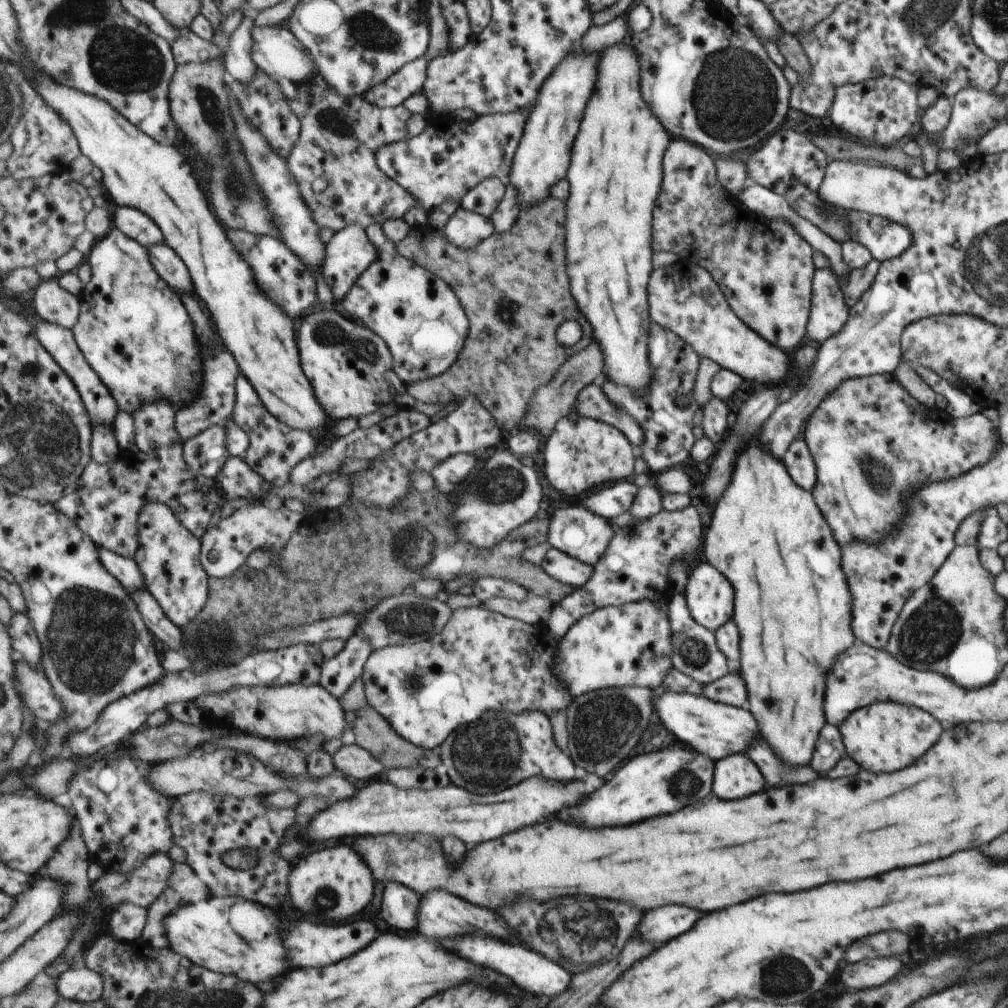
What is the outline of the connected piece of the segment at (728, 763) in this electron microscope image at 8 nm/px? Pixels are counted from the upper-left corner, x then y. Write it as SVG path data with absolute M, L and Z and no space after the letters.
M741 754L715 762L715 796L723 800L743 798L763 790L763 776L755 764Z

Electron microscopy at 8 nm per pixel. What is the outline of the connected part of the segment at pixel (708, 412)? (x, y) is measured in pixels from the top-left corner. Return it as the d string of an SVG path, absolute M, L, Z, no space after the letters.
M711 396L707 404L700 410L702 414L701 428L704 436L707 436L713 444L722 443L729 429L727 428L727 405L723 400Z

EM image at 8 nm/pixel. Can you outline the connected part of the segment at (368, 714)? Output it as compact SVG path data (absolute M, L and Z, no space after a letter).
M368 705L365 708L361 708L361 710L357 710L355 717L356 719L353 723L353 733L356 736L355 744L365 748L375 759L378 759L385 770L389 770L391 767L417 766L435 770L439 764L442 764L438 750L425 749L402 738L373 706Z

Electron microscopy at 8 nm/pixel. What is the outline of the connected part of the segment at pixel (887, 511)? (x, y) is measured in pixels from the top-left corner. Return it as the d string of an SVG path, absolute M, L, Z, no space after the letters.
M877 374L842 382L829 397L823 400L822 404L814 410L814 413L810 414L810 418L803 426L800 435L815 466L815 484L813 484L810 494L815 494L818 510L823 510L823 518L827 518L827 522L831 522L831 530L835 530L835 538L839 538L838 546L842 548L844 545L851 544L851 542L879 542L879 540L887 538L891 534L891 530L895 530L895 526L898 526L899 522L902 522L902 519L906 517L903 492L907 494L907 490L911 492L913 488L919 488L921 484L925 485L927 482L941 482L941 480L957 478L957 476L967 473L967 470L985 464L995 453L995 446L998 446L998 431L995 423L996 420L984 410L971 414L970 417L955 419L951 418L945 410L924 406L917 399L914 399L905 387L899 386L892 374Z

